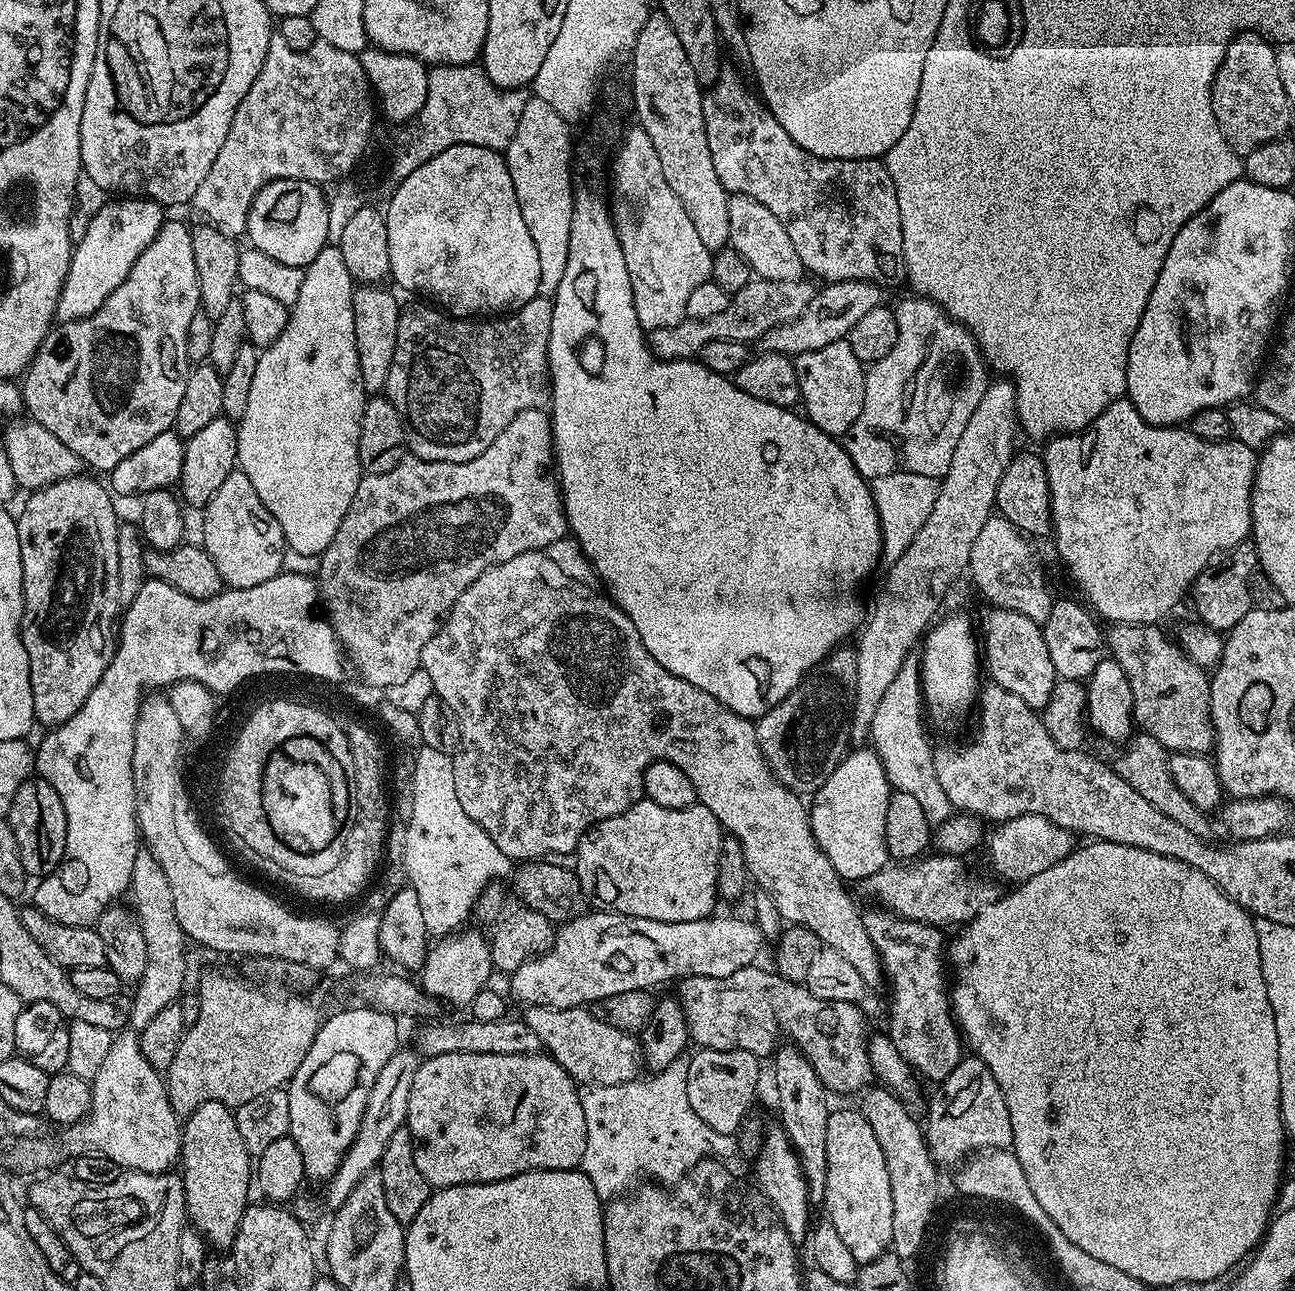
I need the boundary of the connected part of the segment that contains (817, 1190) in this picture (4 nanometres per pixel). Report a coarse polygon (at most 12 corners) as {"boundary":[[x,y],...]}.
{"boundary":[[795,1044],[772,1062],[781,1127],[809,1199],[826,1184],[830,1094]]}

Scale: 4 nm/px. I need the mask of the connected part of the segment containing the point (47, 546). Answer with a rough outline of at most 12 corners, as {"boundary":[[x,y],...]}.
{"boundary":[[113,493],[16,516],[34,714],[74,718],[116,653]]}

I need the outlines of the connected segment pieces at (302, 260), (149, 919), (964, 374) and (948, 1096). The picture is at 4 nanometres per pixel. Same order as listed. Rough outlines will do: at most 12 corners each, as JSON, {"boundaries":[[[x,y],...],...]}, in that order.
{"boundaries":[[[305,180],[255,196],[246,238],[304,269],[327,247],[329,199]],[[151,850],[137,851],[130,904],[146,938],[131,1027],[181,999],[186,937]],[[927,296],[865,371],[843,441],[869,482],[944,477],[990,383]],[[965,1055],[928,1104],[937,1165],[1011,1149],[994,1074]]]}

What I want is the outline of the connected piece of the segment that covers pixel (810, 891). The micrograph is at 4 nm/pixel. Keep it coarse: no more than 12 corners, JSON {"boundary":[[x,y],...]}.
{"boundary":[[575,539],[470,582],[420,667],[454,794],[571,857],[674,762],[869,989],[862,908],[755,723],[670,674]]}

